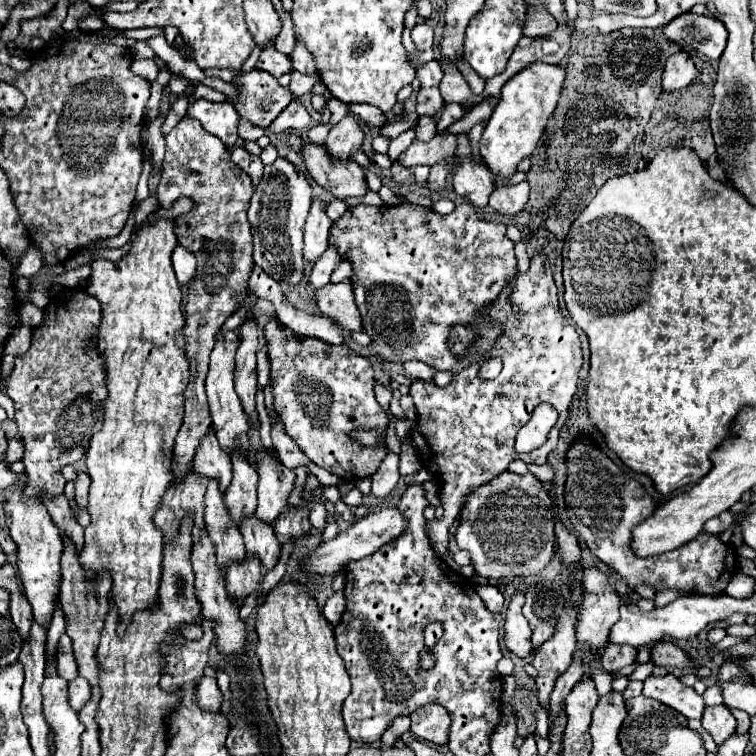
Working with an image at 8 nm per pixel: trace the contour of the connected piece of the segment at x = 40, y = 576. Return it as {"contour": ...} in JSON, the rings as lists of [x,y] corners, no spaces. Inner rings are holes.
{"contour":[[[18,486],[12,488],[12,492],[8,494],[4,512],[6,512],[8,532],[12,534],[12,540],[18,546],[16,566],[18,566],[18,576],[24,586],[26,600],[30,602],[34,610],[34,620],[42,626],[48,626],[54,610],[58,608],[58,592],[60,592],[60,578],[62,578],[60,556],[62,556],[64,544],[62,544],[60,532],[50,520],[46,508],[40,506],[40,502],[24,502],[24,498],[20,498]]]}

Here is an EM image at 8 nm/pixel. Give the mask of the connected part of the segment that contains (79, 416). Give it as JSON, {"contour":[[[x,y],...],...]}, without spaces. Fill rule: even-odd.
{"contour":[[[72,288],[64,292],[66,294],[62,294],[56,304],[52,302],[44,310],[44,324],[34,328],[30,350],[24,356],[16,358],[16,366],[6,382],[6,394],[14,400],[16,422],[20,428],[20,436],[26,444],[26,452],[22,458],[26,474],[24,498],[56,498],[64,492],[66,480],[60,474],[60,468],[64,464],[74,464],[76,460],[84,458],[92,434],[96,434],[102,426],[102,400],[108,396],[108,390],[104,386],[104,360],[96,350],[94,340],[90,348],[86,346],[86,340],[98,334],[100,302],[84,290]]]}

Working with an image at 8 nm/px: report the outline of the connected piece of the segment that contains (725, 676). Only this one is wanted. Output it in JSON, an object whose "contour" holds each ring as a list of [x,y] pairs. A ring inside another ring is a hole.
{"contour":[[[732,660],[724,662],[724,666],[720,668],[718,680],[726,682],[726,680],[732,680],[734,676],[746,676],[746,674],[744,674],[744,670],[740,670],[740,666],[736,666],[736,662],[732,662]]]}

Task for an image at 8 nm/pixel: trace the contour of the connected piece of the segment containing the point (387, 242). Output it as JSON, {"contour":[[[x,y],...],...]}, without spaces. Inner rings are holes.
{"contour":[[[398,204],[398,206],[352,206],[332,222],[328,244],[338,250],[338,254],[352,264],[352,288],[356,296],[358,310],[362,314],[364,332],[372,338],[372,348],[386,360],[406,362],[420,360],[434,370],[448,370],[458,374],[462,368],[478,362],[484,356],[490,356],[490,348],[496,342],[498,334],[502,334],[500,324],[480,322],[480,342],[470,348],[466,358],[454,358],[448,350],[448,328],[454,322],[470,322],[476,320],[480,310],[492,302],[506,280],[514,276],[516,256],[514,242],[506,238],[506,226],[496,222],[484,222],[476,216],[472,204],[458,204],[452,214],[440,216],[430,208],[418,204]]]}

